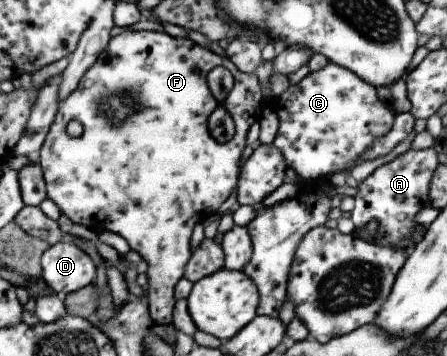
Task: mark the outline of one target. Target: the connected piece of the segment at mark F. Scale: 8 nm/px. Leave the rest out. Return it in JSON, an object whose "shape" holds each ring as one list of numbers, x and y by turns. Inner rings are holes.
{"shape":[[124,31,116,37,109,39,108,46,100,53,96,62,85,72,80,79,78,88,67,98,59,103,59,109,50,127,48,136,44,141,43,147,38,152,36,159,41,166,45,185,47,188,47,198,51,199,63,215,68,216,70,221,80,224,90,229,90,231,113,232,122,236,130,244,131,250,137,251,142,260,148,264,148,298,149,298,149,315,153,320,153,324,172,324,173,310,175,308,176,294,175,289,180,279,185,277,185,268,191,259,190,241,194,227,202,220,218,214,218,209,232,195,232,191,237,187,238,179,241,173,240,161,242,161,242,153,246,148,247,133,256,122,261,121,265,101,262,91,255,73,241,73,236,67,232,67,232,76,234,76,234,88,230,97,225,102,226,111,237,125,236,134,228,143,218,143,213,139,209,131,209,117,212,112,219,106,217,100,213,97,208,87,208,73,218,66,222,66,225,57,220,57,208,48,186,38,174,38,166,33,150,32,150,31],[70,121,78,121,82,126,82,135,80,137,70,137,67,127]]}

